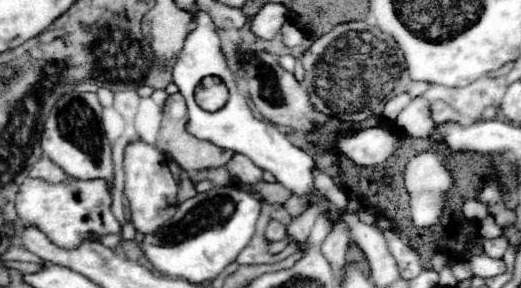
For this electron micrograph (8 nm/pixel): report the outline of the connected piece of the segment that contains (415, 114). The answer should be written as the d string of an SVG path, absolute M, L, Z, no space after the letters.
M414 97L410 105L400 111L396 125L410 137L428 137L434 129L434 121L430 117L430 103L424 97Z

